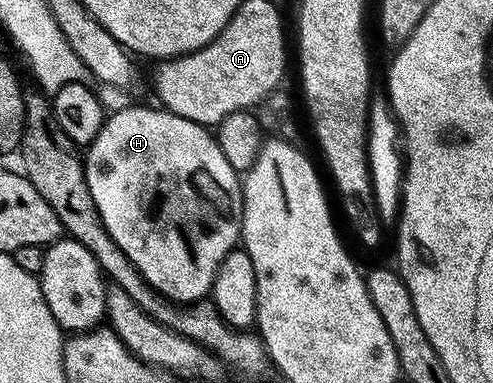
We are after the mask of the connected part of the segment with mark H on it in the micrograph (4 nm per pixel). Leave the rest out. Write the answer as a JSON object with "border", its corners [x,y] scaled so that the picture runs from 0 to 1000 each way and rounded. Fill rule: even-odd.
{"border":[[[316,274],[310,279],[252,279],[245,290],[231,292],[227,303],[221,298],[209,313],[197,352],[176,379],[168,418],[174,483],[183,483],[183,507],[191,512],[191,535],[199,535],[199,556],[207,564],[217,606],[231,621],[239,645],[256,661],[258,676],[292,718],[292,731],[312,757],[323,760],[353,791],[379,796],[416,778],[430,757],[442,692],[458,671],[458,661],[481,653],[483,637],[489,632],[491,601],[491,467],[483,449],[471,439],[467,420],[458,420],[458,407],[452,405],[450,389],[438,373],[436,350],[406,321],[385,316],[377,305],[361,305],[349,290],[331,287]]]}

